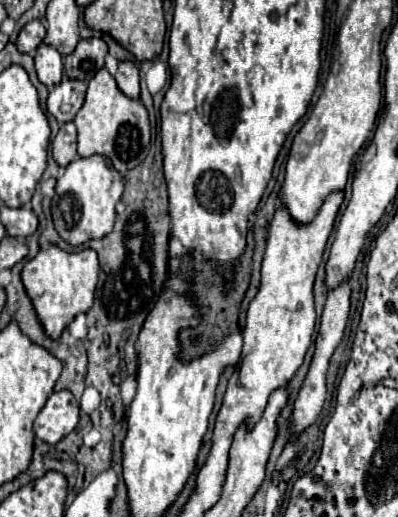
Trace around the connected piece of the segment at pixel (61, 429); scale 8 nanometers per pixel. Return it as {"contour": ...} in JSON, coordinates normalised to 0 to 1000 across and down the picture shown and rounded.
{"contour":[[[136,756],[85,814],[85,838],[116,857],[146,857],[196,818],[201,783],[176,756]]]}

